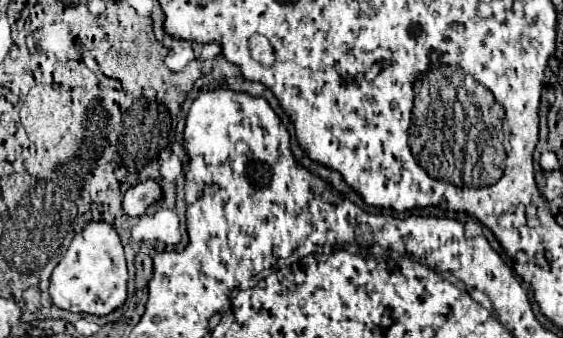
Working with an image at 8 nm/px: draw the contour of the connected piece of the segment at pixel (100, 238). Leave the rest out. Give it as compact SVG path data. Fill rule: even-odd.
M94 221L88 223L84 231L72 239L64 259L52 271L50 297L56 307L72 313L108 315L120 305L124 305L126 281L128 281L128 271L118 233L108 223Z

